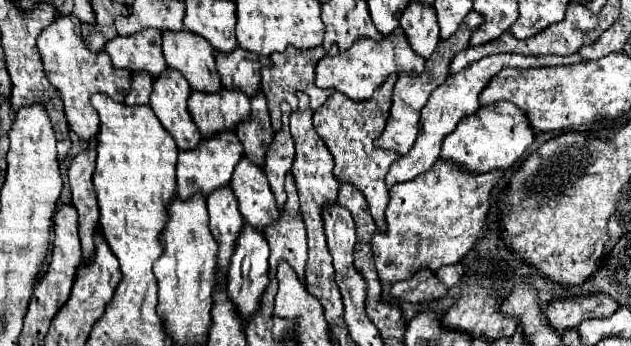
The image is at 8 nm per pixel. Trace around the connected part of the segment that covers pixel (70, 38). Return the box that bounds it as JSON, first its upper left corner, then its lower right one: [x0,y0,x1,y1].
[38,16,130,140]

